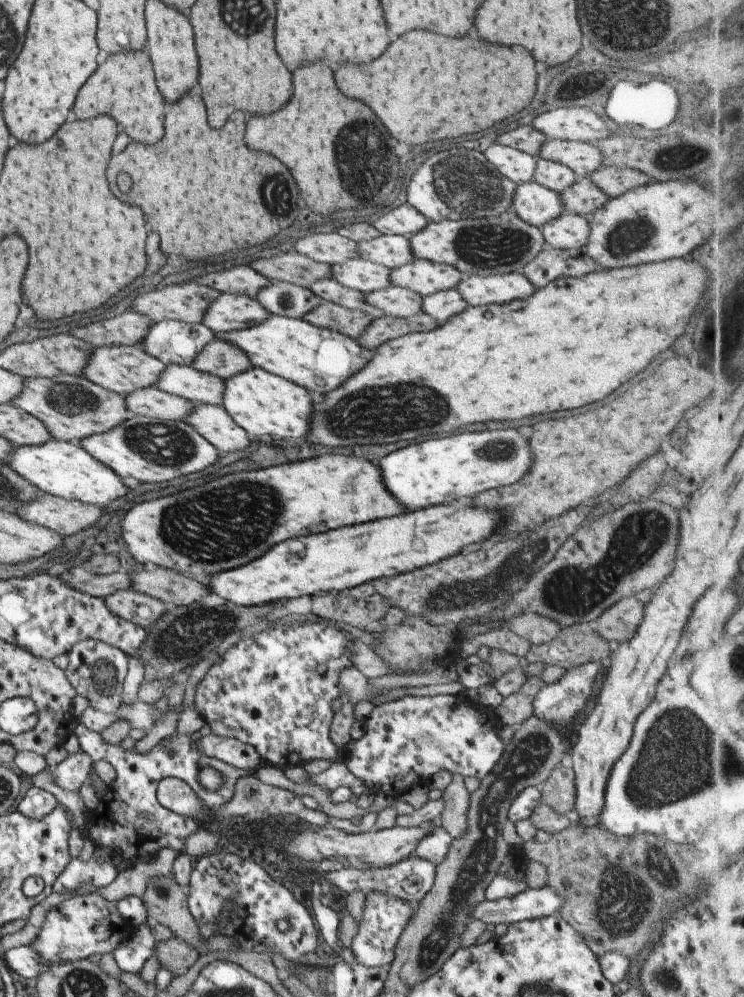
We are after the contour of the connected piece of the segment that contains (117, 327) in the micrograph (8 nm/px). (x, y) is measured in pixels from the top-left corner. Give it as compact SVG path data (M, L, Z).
M127 311L121 316L90 324L86 328L77 327L69 334L95 347L140 346L153 324L153 320L148 316Z

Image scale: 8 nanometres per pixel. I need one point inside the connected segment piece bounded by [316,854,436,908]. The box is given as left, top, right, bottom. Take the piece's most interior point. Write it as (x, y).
(410, 880)

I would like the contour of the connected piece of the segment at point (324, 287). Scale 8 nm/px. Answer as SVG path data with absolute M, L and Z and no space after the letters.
M334 279L319 280L312 283L309 289L323 301L328 301L350 310L361 310L368 313L372 318L388 316L382 309L373 307L365 297L365 293L344 286Z

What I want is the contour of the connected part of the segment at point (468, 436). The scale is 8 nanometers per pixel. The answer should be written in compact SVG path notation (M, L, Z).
M508 428L430 438L390 453L379 461L378 466L386 488L406 506L406 510L422 510L458 499L470 501L484 491L514 484L530 470L532 462L534 454L528 438L524 438L516 428Z

